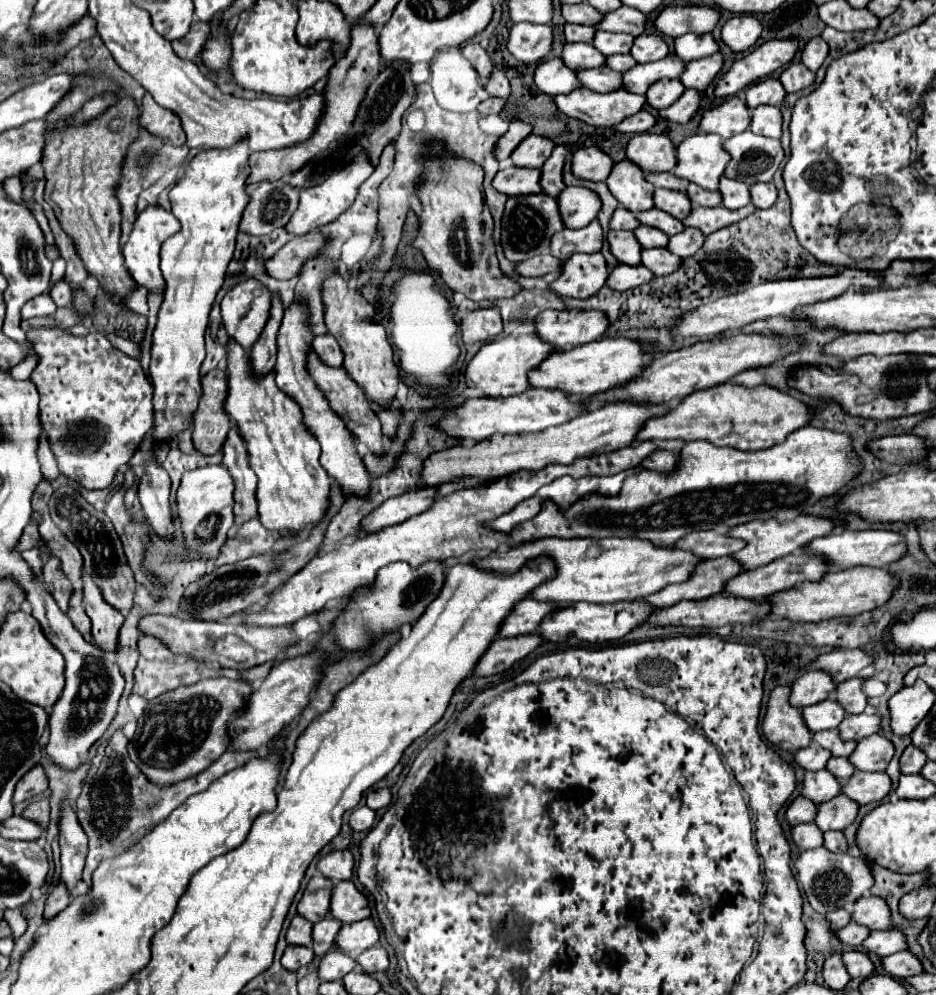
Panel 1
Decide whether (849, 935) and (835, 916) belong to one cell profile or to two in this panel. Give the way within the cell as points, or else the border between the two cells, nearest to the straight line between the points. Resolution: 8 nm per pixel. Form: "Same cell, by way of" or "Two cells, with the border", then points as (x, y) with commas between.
Two cells, with the border (834, 931), (842, 929), (842, 927), (848, 925), (848, 923), (852, 920)

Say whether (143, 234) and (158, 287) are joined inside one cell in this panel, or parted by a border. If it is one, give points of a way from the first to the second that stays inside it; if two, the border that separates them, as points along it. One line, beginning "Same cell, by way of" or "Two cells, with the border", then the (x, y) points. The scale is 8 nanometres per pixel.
Same cell, by way of (145, 277)

